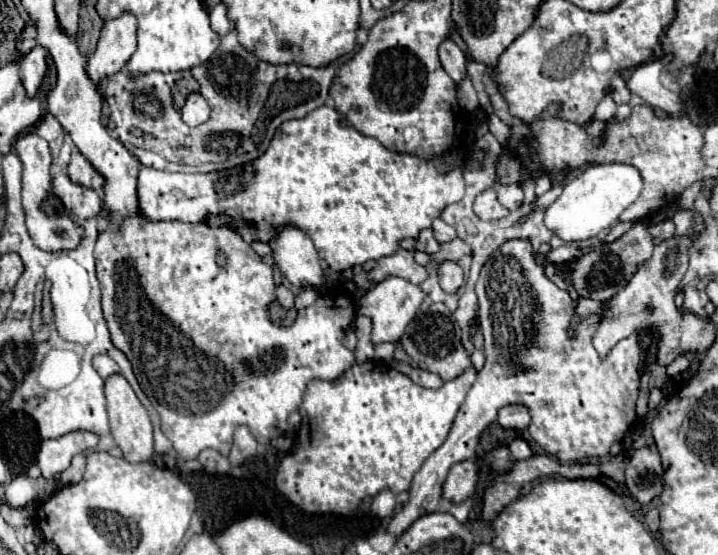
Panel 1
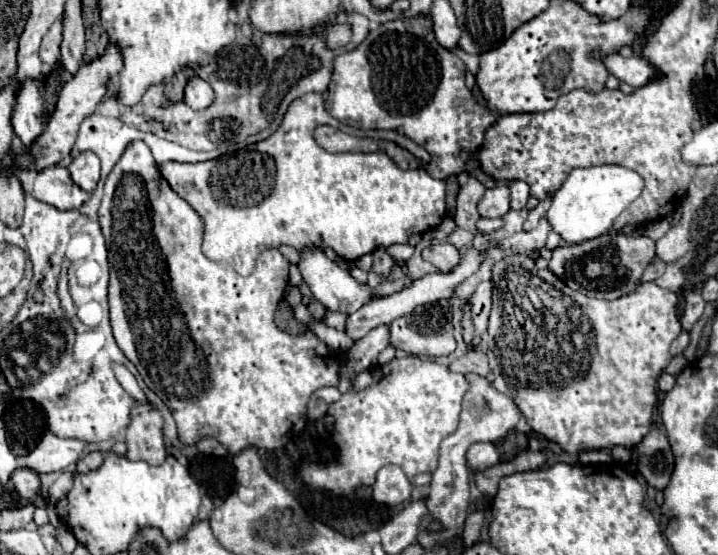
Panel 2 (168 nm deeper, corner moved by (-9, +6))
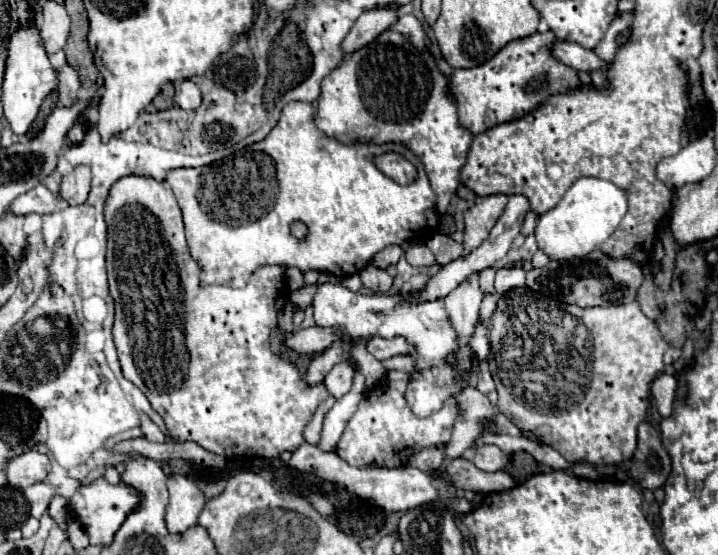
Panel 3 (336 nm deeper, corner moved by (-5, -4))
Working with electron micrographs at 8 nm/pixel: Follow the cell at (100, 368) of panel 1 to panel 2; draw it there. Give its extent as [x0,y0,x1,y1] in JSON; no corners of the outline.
[113,364,149,404]

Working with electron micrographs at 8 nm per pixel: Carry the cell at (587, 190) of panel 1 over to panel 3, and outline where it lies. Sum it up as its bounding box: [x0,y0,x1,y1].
[535,178,627,260]

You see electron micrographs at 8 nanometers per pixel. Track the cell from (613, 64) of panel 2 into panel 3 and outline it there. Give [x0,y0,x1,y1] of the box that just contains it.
[553,42,609,72]

